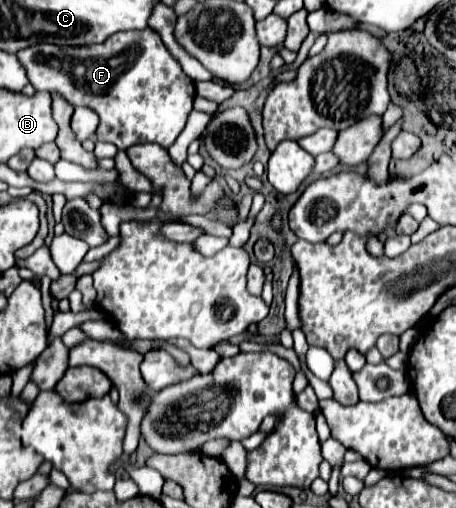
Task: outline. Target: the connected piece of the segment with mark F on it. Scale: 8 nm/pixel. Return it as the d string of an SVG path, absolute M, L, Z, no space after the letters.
M127 30L117 32L109 36L101 44L93 46L79 46L73 48L73 58L65 58L65 52L61 46L53 44L37 44L21 50L17 54L21 66L27 72L29 82L37 92L57 92L61 94L71 106L85 106L97 112L99 116L99 128L97 128L97 140L111 142L119 150L127 150L133 144L143 142L155 142L163 148L169 148L181 130L187 124L187 116L193 110L193 98L195 98L195 84L191 78L181 70L181 64L171 56L171 52L161 42L159 34L155 30Z

